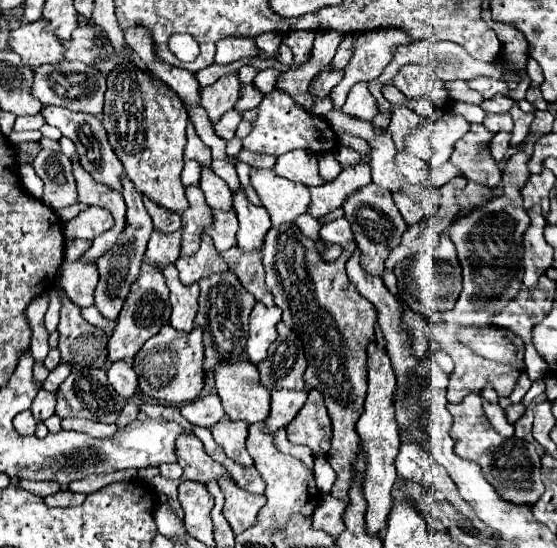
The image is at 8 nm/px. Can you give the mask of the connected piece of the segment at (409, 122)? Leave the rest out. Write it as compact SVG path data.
M394 105L392 107L392 123L388 127L390 135L392 135L392 141L396 145L396 151L402 151L404 149L404 137L420 127L424 123L424 119L420 115L416 115L414 111L406 109L406 107L400 107L400 105Z

